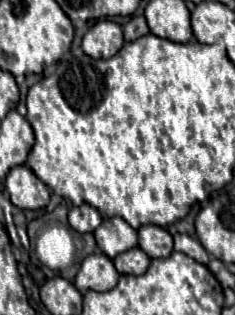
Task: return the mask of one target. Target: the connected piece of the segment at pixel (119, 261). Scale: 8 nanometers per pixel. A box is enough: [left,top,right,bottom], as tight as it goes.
[114,248,150,274]

